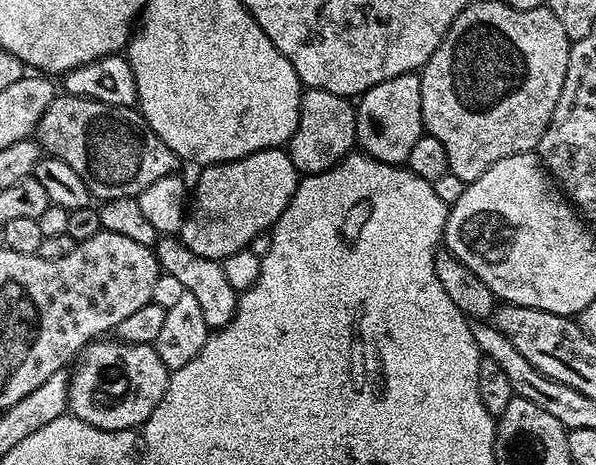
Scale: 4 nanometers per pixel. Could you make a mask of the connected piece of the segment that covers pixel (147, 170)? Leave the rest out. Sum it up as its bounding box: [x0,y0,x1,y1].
[37,92,177,200]

